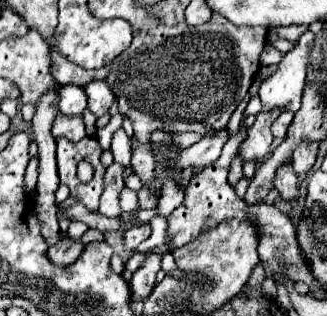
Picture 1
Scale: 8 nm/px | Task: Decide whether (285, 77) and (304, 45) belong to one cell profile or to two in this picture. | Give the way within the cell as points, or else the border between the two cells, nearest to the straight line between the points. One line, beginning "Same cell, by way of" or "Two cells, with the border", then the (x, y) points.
Same cell, by way of (295, 61)

